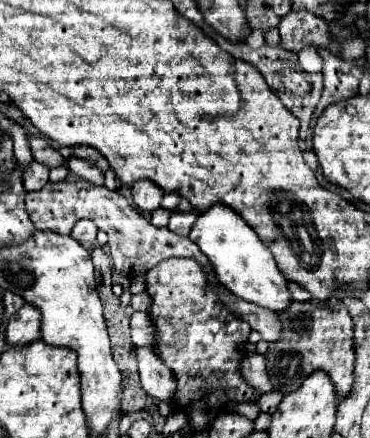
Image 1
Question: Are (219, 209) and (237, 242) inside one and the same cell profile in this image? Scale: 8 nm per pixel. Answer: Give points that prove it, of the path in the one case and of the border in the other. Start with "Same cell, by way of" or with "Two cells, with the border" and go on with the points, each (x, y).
Same cell, by way of (230, 226)

